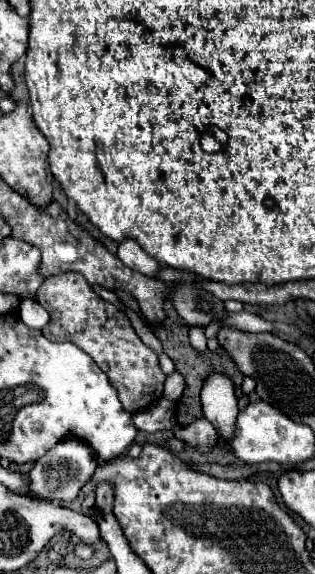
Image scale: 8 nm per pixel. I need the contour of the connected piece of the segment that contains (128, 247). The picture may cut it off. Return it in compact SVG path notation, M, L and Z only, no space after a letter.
M135 240L121 242L119 250L117 250L117 256L125 266L129 266L131 270L137 270L145 276L155 278L157 272L161 272L159 262L155 258L151 258L147 252L143 252L143 248Z

